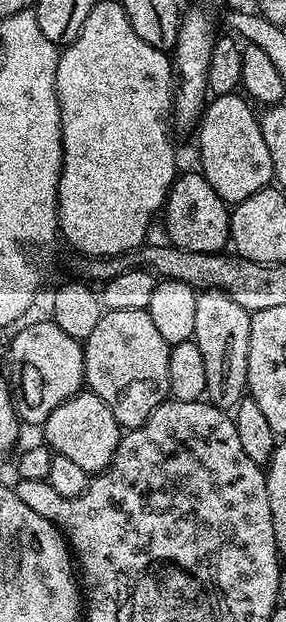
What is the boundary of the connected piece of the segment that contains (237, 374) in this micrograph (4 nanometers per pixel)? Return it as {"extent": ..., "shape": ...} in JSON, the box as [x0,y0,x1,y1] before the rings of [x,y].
{"extent":[192,290,251,411],"shape":[[[203,290],[196,300],[196,328],[192,341],[200,348],[206,381],[205,401],[216,408],[233,411],[247,397],[248,332],[251,311],[240,308],[232,296],[222,290]]]}

